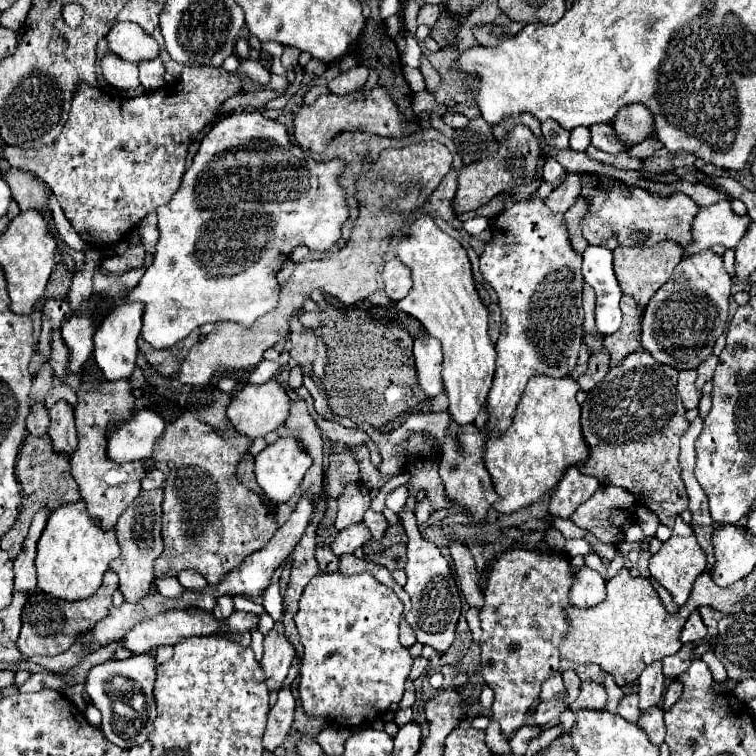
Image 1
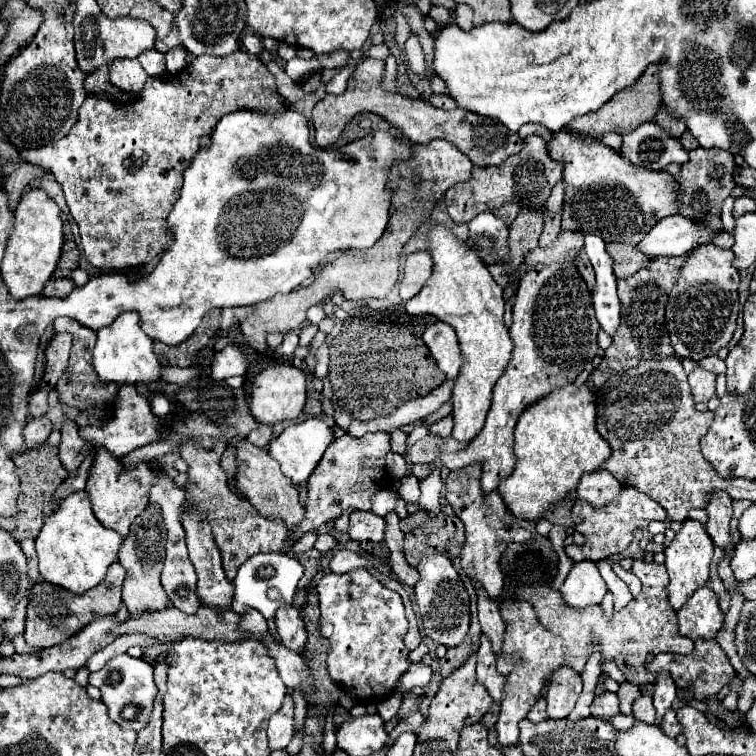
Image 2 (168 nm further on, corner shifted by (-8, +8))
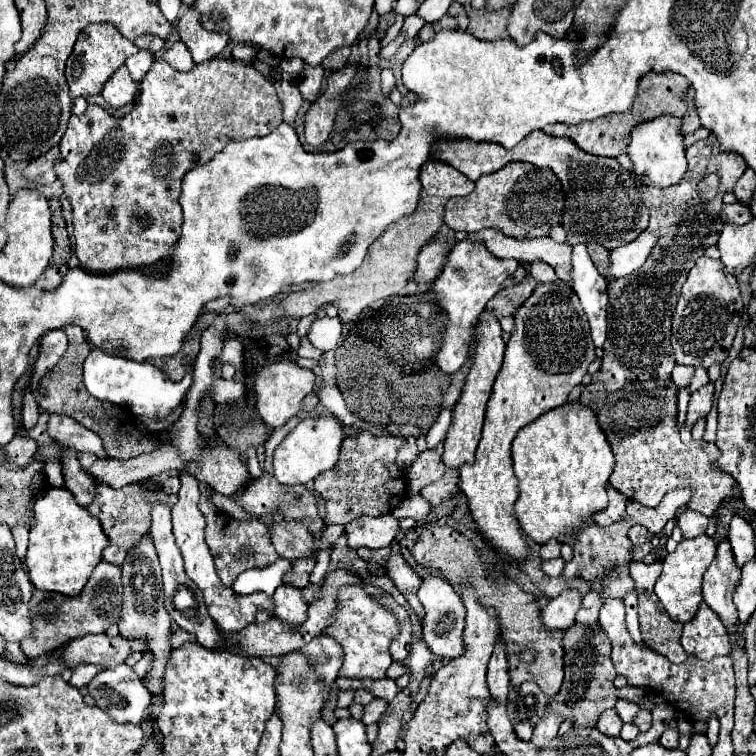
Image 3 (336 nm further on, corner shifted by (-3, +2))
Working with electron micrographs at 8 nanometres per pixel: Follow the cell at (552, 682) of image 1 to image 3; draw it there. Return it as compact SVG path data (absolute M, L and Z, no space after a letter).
M550 713L550 715L544 715L540 719L540 723L534 727L534 737L532 737L532 743L536 743L536 747L540 749L550 749L550 741L558 735L558 727L560 727L560 717Z

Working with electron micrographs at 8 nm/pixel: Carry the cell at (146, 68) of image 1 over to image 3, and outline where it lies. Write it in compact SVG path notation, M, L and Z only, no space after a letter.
M138 51L136 55L128 57L128 59L126 59L126 67L128 67L128 71L130 71L130 77L138 83L138 81L150 71L152 61L154 61L154 55L148 53L148 51Z

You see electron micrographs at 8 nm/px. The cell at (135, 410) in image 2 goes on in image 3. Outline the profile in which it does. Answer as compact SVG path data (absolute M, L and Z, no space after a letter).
M52 415L48 421L48 435L64 447L70 447L76 451L88 451L100 459L106 457L100 437L90 429L82 427L76 419L68 415Z

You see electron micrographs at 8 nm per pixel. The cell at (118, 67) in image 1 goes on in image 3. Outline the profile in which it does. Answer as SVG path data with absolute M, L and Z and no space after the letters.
M120 67L106 83L104 83L104 89L102 89L102 97L104 101L118 109L118 107L124 107L128 103L132 103L136 99L136 93L138 93L138 83L132 81L130 73L126 67Z

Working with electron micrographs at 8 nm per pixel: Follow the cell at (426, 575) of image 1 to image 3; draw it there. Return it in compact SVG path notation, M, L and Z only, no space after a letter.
M430 573L422 579L422 587L418 591L418 597L426 609L422 635L424 635L424 641L428 643L430 651L436 653L438 657L444 657L444 659L456 659L456 657L464 655L462 633L464 633L466 609L464 609L460 595L456 591L452 591L452 585L446 579L442 579L436 573Z

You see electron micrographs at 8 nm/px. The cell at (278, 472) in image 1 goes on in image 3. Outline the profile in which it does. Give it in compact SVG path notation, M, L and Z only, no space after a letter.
M320 415L316 419L302 419L276 447L274 451L274 477L282 485L306 485L314 481L326 469L332 469L338 463L340 447L344 441L344 427L334 415Z

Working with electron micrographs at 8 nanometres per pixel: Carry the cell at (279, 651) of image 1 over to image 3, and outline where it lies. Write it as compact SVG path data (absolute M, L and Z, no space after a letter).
M294 585L278 587L274 593L274 603L276 603L276 617L290 623L290 625L300 625L306 619L306 609L308 603L302 595L302 591Z

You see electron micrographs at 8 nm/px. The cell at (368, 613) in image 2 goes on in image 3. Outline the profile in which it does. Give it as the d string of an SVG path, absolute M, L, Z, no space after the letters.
M360 585L342 587L338 593L338 607L336 607L336 623L324 631L326 635L334 637L344 647L344 663L338 671L340 677L352 679L382 679L386 677L386 669L392 663L390 657L390 641L400 633L400 625L396 617L380 607L376 599L364 593Z

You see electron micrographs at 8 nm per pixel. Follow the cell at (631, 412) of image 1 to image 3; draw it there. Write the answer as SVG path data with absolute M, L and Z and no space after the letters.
M656 381L628 383L624 389L608 395L606 405L598 413L598 423L616 457L610 485L632 501L658 507L670 489L694 489L688 509L710 517L722 499L732 497L734 479L716 467L720 449L714 443L690 441L682 443L676 431L676 387L672 381L658 385Z

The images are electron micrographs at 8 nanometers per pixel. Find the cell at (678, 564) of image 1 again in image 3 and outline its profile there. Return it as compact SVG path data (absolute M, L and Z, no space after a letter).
M708 535L684 539L678 543L674 553L668 553L664 557L664 561L662 561L664 569L662 569L660 579L656 581L654 591L672 621L688 623L694 619L694 615L702 603L702 575L708 569L708 565L714 561L714 557L716 557L716 541Z

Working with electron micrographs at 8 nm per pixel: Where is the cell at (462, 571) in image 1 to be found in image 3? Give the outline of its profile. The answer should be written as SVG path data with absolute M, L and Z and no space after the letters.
M496 641L494 653L488 663L488 689L492 699L506 699L510 691L510 679L508 679L508 661L504 653L504 645Z

